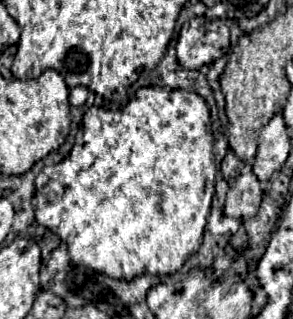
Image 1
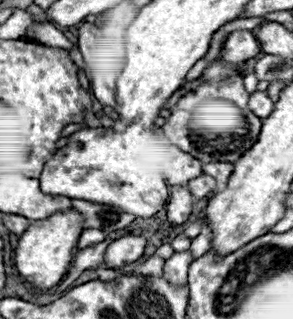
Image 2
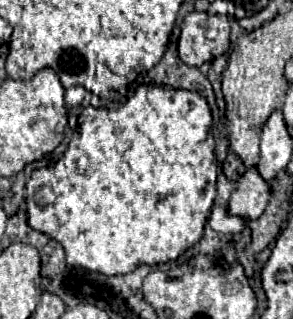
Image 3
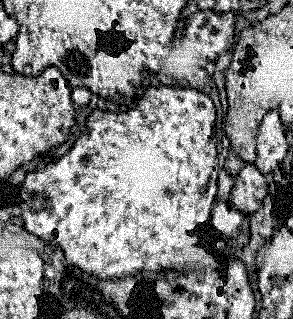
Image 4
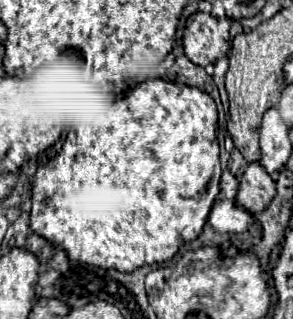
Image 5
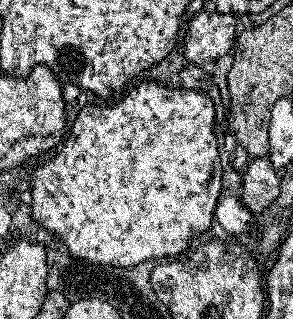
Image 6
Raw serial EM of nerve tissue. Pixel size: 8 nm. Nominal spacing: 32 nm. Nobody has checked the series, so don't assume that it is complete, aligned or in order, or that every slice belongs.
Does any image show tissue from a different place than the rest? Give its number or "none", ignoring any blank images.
2

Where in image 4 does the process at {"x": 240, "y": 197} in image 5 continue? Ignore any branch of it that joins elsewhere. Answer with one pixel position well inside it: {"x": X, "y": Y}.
{"x": 250, "y": 188}

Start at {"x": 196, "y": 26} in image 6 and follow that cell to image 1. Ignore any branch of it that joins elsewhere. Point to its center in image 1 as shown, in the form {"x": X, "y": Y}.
{"x": 193, "y": 54}

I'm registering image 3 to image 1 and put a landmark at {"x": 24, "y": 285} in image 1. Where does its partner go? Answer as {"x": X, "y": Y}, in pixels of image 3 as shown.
{"x": 26, "y": 289}

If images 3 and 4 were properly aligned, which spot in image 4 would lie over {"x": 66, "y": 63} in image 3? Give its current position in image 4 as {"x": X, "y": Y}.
{"x": 70, "y": 64}

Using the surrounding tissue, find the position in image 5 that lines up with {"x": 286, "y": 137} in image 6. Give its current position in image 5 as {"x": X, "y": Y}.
{"x": 277, "y": 142}

